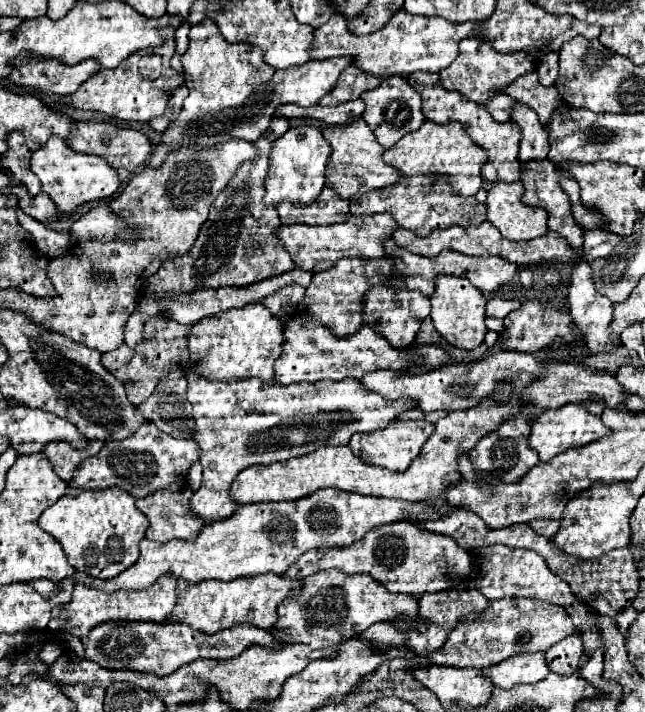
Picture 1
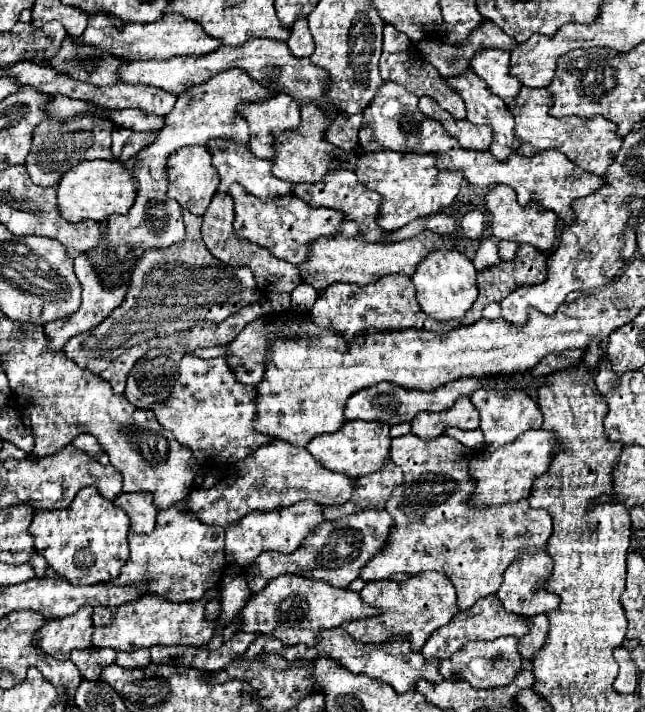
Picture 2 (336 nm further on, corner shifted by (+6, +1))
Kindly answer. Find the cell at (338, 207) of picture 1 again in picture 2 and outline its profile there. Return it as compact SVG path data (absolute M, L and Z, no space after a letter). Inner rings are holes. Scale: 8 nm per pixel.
M212 141L212 145L208 145L208 149L212 153L212 165L216 167L220 179L222 179L218 185L218 191L228 191L228 187L232 183L240 183L244 189L248 189L248 193L256 195L260 201L274 201L278 197L294 197L294 193L292 193L294 185L274 177L270 161L254 157L252 151L248 149L248 145L240 145L236 141Z

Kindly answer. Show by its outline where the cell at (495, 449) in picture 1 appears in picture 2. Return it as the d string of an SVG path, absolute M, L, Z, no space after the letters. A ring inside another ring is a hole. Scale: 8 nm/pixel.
M478 389L470 395L472 405L480 411L480 429L484 431L484 447L486 451L496 451L512 441L516 441L516 437L528 429L538 429L542 427L542 413L540 407L536 405L536 401L528 395L528 393L506 393L506 395L498 395L498 393L488 393L486 389Z

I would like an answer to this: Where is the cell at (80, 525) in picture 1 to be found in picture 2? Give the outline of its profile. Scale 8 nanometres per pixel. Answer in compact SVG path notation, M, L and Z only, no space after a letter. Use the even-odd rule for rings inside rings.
M96 487L80 489L66 509L36 511L30 525L38 553L72 585L94 585L118 577L122 565L128 561L128 533L130 519L124 509L104 499Z

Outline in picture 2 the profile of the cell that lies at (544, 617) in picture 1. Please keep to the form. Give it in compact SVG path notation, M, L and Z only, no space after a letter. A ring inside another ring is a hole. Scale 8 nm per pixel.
M488 595L488 597L482 597L480 601L476 601L474 607L456 613L456 617L452 617L452 621L448 625L436 629L436 633L432 633L432 637L428 637L428 641L424 645L424 657L426 659L432 659L432 657L436 657L436 659L448 659L454 653L462 651L466 647L466 643L476 641L476 639L492 641L492 639L508 637L508 635L514 635L516 639L522 639L528 633L530 627L532 627L530 617L508 613L502 607L502 603L498 601L496 595Z

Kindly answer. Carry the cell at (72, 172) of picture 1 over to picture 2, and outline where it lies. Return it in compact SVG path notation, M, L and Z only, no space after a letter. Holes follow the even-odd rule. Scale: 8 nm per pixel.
M106 159L80 161L76 167L66 171L56 185L58 211L68 221L82 221L82 219L102 221L114 213L126 213L132 207L134 197L136 197L136 183L132 175L124 169L122 163Z

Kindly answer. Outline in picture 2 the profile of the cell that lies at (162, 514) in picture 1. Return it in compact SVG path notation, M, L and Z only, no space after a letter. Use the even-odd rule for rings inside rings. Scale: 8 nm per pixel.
M122 493L116 497L114 505L120 505L130 517L130 531L132 533L152 533L156 525L158 507L154 505L152 493Z

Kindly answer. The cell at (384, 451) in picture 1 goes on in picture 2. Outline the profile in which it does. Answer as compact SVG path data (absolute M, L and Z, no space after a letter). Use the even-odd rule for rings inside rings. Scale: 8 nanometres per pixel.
M346 421L336 433L326 433L314 437L308 443L308 451L330 471L348 475L352 479L364 477L368 473L376 473L384 469L384 461L390 453L390 425L388 423L366 423L366 421Z

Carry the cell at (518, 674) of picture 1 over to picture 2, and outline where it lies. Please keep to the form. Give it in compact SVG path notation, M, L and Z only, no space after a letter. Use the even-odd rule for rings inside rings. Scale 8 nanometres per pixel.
M502 637L496 641L472 641L464 647L464 651L456 653L456 657L440 661L440 673L444 675L444 679L468 681L476 689L504 687L516 677L520 669L522 669L522 657L518 653L516 637Z

